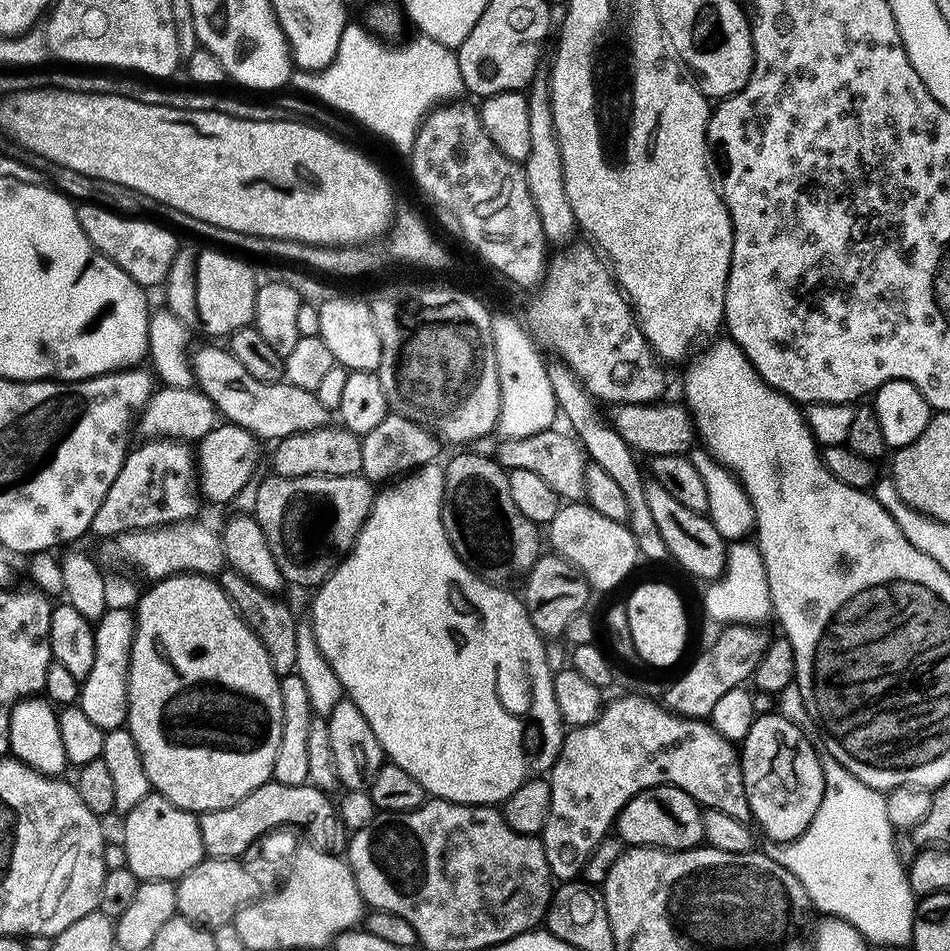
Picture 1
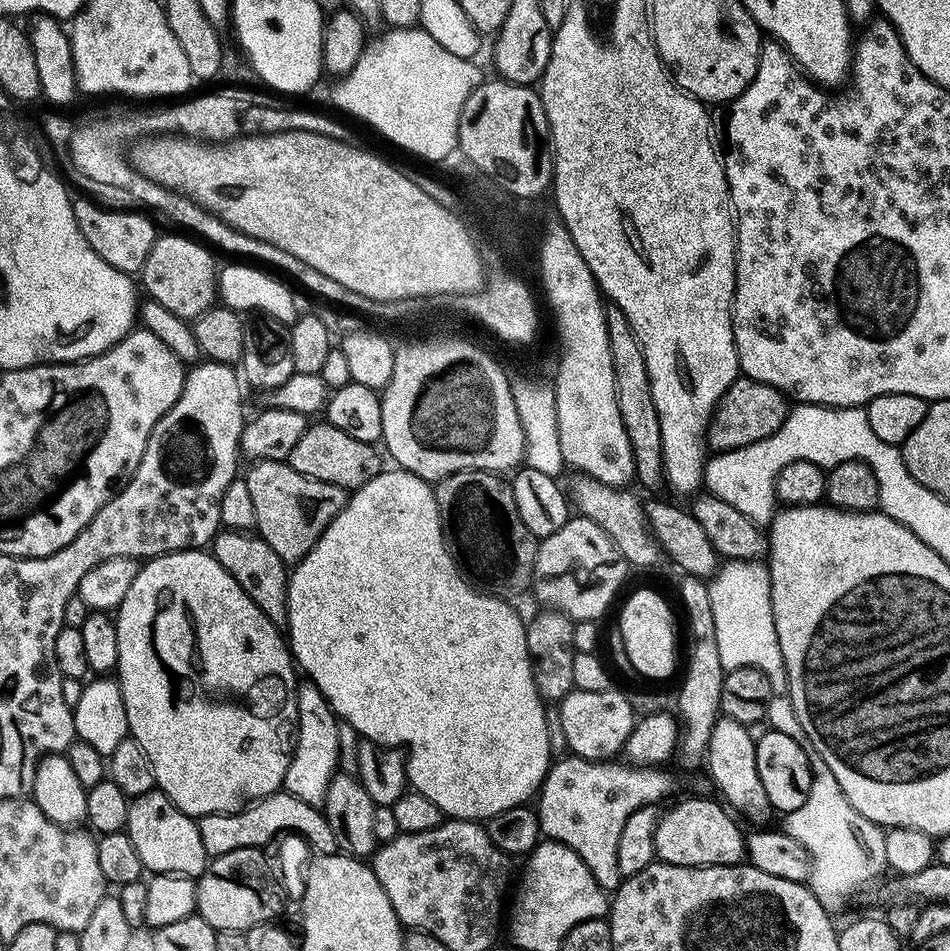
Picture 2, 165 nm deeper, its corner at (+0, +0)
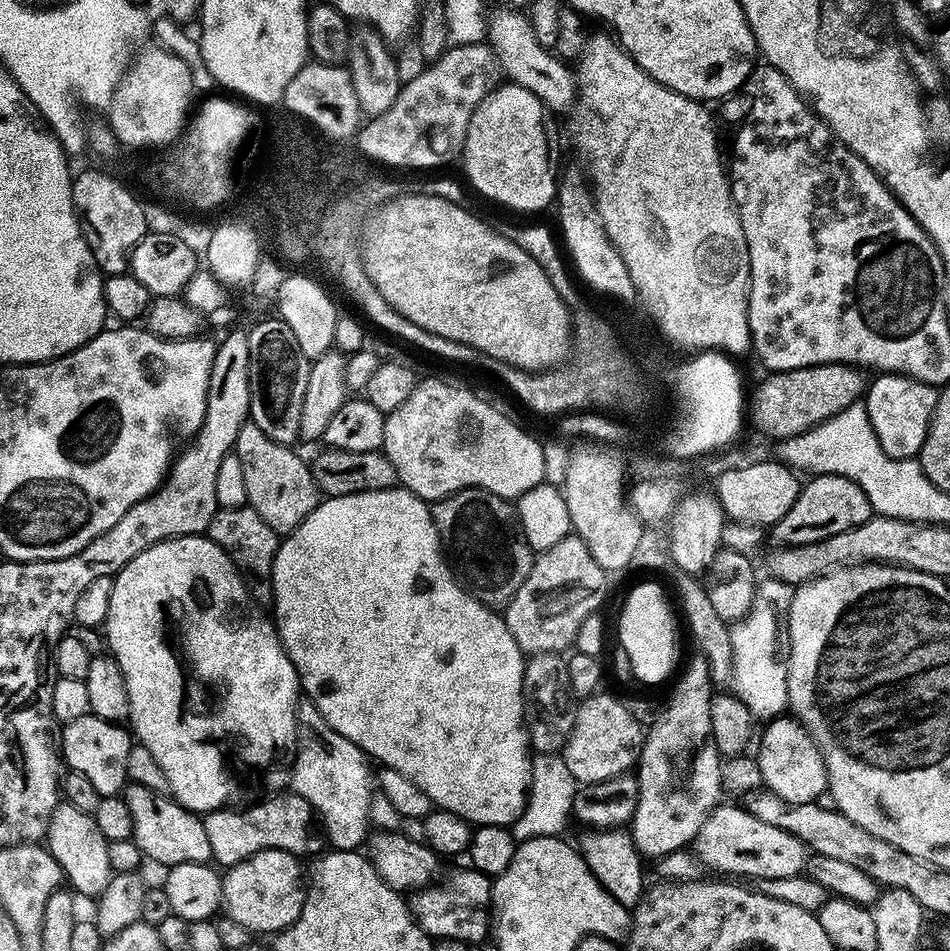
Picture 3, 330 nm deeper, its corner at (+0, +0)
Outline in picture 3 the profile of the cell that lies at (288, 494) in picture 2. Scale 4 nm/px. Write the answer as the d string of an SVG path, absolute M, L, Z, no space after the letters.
M246 422L238 430L234 452L240 457L242 475L246 477L247 507L262 514L262 522L266 522L266 526L270 526L277 534L294 531L322 499L320 488L312 477L309 461L292 451L296 450L266 438L266 434L262 434L262 430L258 430L254 423Z

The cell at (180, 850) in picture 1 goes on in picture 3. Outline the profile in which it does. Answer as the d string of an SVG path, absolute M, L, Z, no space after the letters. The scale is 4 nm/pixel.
M129 783L122 795L126 806L130 806L130 818L134 818L132 840L150 859L157 860L163 866L186 862L207 864L212 860L206 826L197 813L186 810L171 795L155 792L146 786Z

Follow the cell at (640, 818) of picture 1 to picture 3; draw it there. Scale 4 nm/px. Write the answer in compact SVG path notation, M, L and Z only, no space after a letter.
M721 802L712 809L706 818L702 830L698 830L694 841L694 855L705 869L713 868L713 873L729 872L729 877L744 878L740 876L753 876L756 882L769 880L770 878L790 878L801 875L807 869L810 859L810 850L794 834L782 830L778 826L770 826L762 822L754 813L749 812L747 807L736 804Z

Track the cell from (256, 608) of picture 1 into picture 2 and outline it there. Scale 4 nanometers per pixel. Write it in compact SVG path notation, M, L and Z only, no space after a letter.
M221 530L217 532L210 545L214 559L246 590L250 602L270 618L277 628L284 630L288 627L288 577L289 569L284 560L274 554L271 546L266 546L264 539L248 530Z

